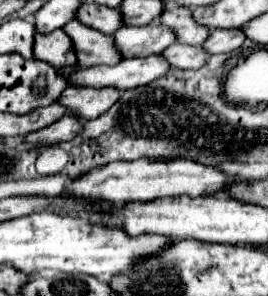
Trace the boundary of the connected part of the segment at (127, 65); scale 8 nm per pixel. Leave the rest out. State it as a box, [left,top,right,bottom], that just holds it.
[71,54,171,90]

